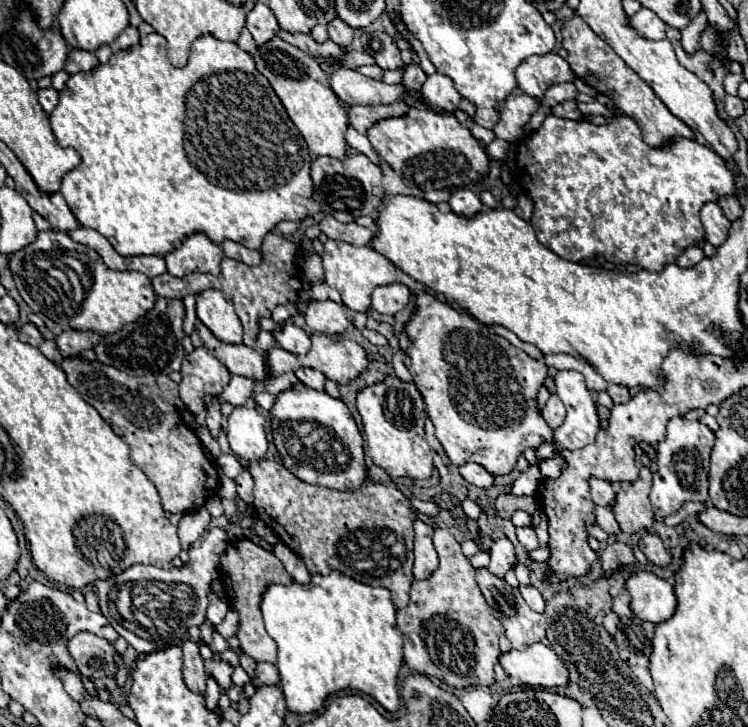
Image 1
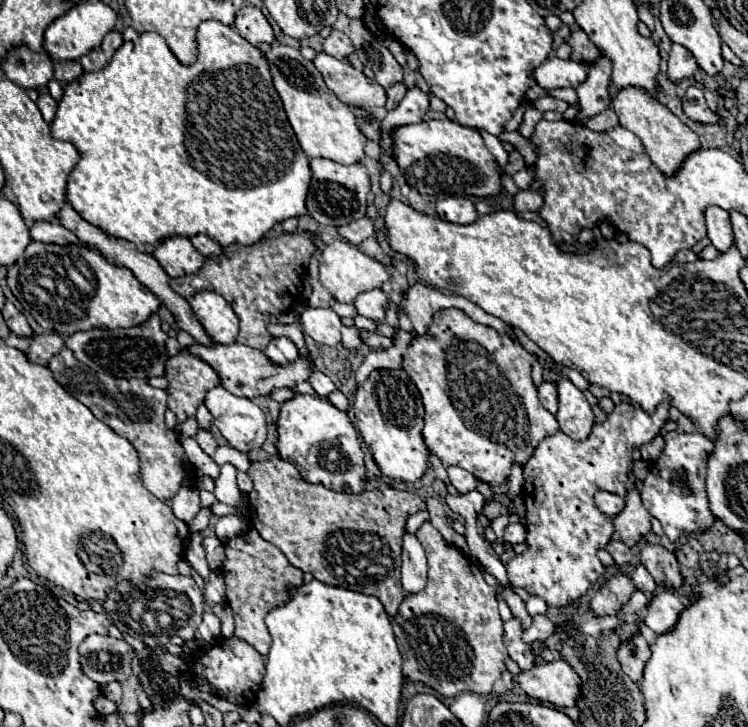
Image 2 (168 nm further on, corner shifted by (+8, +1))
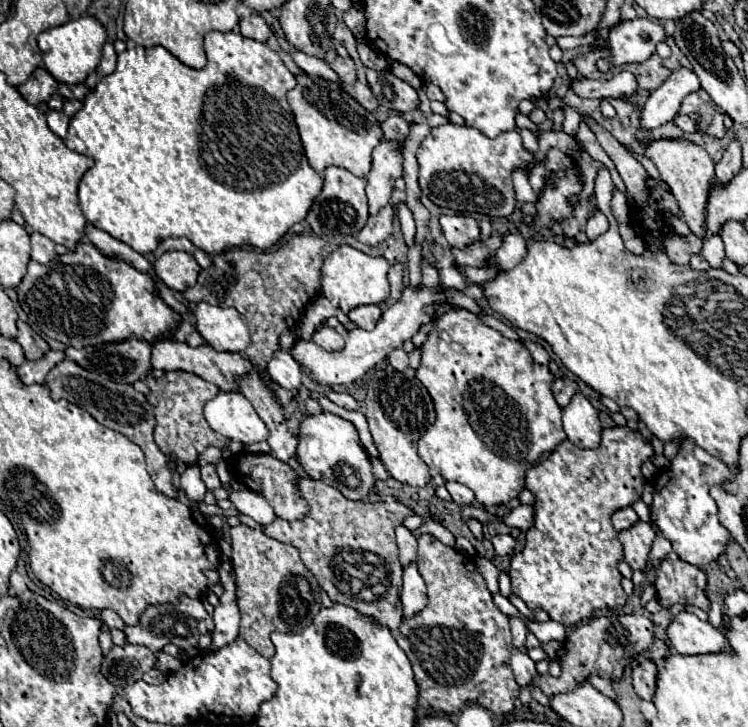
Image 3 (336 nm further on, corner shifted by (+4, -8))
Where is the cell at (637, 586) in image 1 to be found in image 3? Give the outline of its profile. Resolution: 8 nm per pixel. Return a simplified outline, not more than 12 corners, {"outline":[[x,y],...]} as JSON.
{"outline":[[681,612],[667,628],[679,654],[731,652],[723,630]]}

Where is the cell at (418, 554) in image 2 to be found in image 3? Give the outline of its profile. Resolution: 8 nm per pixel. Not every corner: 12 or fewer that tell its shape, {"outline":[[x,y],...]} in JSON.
{"outline":[[411,562],[403,570],[403,616],[427,606],[425,582]]}

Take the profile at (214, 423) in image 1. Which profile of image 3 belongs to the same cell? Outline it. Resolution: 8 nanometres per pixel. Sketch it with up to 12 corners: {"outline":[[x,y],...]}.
{"outline":[[213,464],[201,468],[201,480],[209,490],[221,488]]}

